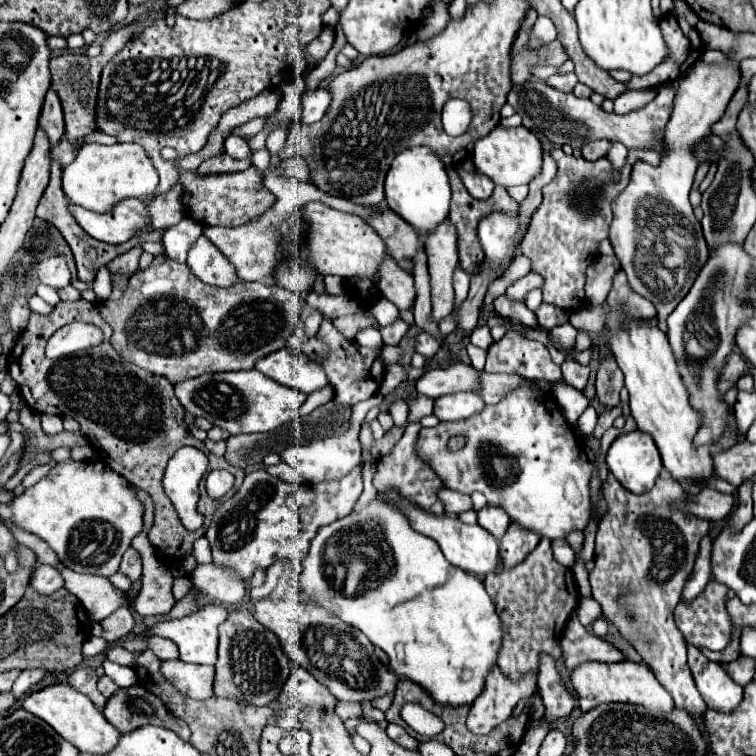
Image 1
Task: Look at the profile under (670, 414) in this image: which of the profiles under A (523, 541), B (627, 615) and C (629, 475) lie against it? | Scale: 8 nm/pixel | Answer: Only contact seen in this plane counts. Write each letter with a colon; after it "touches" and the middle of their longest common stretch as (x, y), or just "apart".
A: apart
B: touches (674, 478)
C: touches (654, 444)

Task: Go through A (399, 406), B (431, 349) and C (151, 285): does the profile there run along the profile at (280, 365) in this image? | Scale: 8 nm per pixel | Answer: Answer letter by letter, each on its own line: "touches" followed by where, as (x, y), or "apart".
A: apart
B: apart
C: touches (268, 354)

